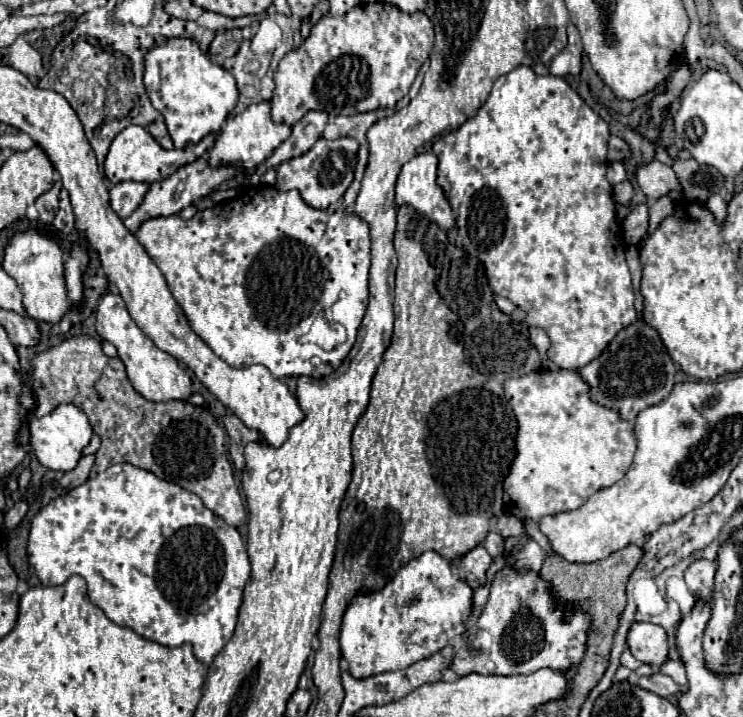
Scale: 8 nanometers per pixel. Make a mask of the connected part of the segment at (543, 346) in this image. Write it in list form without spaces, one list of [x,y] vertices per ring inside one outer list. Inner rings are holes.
[[[529,327],[529,337],[531,337],[531,343],[537,347],[537,351],[543,357],[547,353],[547,349],[549,349],[549,337],[539,327]]]

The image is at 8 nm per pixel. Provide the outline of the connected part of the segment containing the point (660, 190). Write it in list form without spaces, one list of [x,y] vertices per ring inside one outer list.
[[[657,159],[637,165],[635,177],[637,177],[641,191],[645,193],[645,197],[649,201],[653,201],[653,199],[657,201],[659,197],[667,195],[671,189],[679,189],[679,181],[677,181],[673,169],[665,163],[659,163]]]

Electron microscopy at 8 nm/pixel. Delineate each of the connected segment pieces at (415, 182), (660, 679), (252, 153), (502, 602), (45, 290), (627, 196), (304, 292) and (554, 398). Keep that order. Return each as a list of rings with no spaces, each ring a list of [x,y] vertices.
[[[433,153],[415,155],[407,161],[397,177],[395,185],[395,203],[401,207],[409,201],[419,213],[427,215],[443,229],[455,227],[453,211],[445,199],[443,189],[435,181],[437,173],[437,157]]]
[[[653,673],[649,677],[641,677],[639,679],[639,687],[659,695],[659,697],[671,697],[671,695],[677,695],[681,691],[681,687],[667,675],[661,675],[661,673]]]
[[[261,101],[255,105],[249,105],[243,113],[235,115],[225,123],[221,129],[211,153],[209,153],[209,163],[213,167],[221,165],[237,165],[247,171],[253,171],[259,163],[263,163],[287,137],[291,135],[291,125],[287,123],[275,123],[271,119],[271,103]]]
[[[509,567],[497,573],[493,585],[491,585],[491,595],[489,601],[479,617],[479,621],[465,631],[463,645],[461,649],[455,651],[453,661],[449,665],[451,671],[457,675],[467,675],[467,673],[479,673],[479,675],[529,675],[537,669],[549,667],[555,671],[565,671],[573,665],[577,665],[583,659],[585,653],[585,641],[587,641],[587,627],[589,627],[589,615],[581,611],[567,611],[567,609],[557,609],[555,603],[551,601],[549,585],[535,573],[519,573]]]
[[[27,229],[23,233],[15,233],[5,247],[1,265],[7,273],[11,273],[11,277],[15,277],[17,285],[21,287],[23,307],[31,319],[57,323],[69,311],[71,301],[63,279],[63,251],[43,231]]]
[[[623,181],[623,183],[619,183],[619,185],[613,187],[613,199],[619,205],[629,205],[631,197],[633,197],[633,187],[631,187],[629,181]]]
[[[259,185],[241,189],[235,199],[197,211],[197,215],[187,221],[179,215],[145,221],[135,237],[161,269],[191,329],[231,367],[243,369],[263,365],[275,379],[297,379],[303,375],[321,379],[337,371],[351,351],[347,341],[331,351],[323,351],[319,347],[301,345],[299,337],[309,331],[311,323],[323,309],[335,309],[335,305],[349,309],[353,303],[365,303],[367,309],[370,230],[355,211],[345,207],[337,207],[331,213],[327,209],[313,209],[303,201],[299,191],[285,193],[271,185]]]
[[[537,369],[523,377],[507,379],[503,383],[505,399],[513,407],[517,419],[515,447],[517,455],[503,481],[505,511],[519,519],[539,521],[545,515],[579,509],[593,493],[607,489],[621,481],[633,463],[637,449],[635,425],[621,419],[617,409],[607,409],[589,397],[589,385],[573,369]]]

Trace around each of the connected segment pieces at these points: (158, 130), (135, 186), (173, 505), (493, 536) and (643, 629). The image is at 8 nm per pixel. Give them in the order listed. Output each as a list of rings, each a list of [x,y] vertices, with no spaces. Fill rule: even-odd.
[[[151,123],[151,125],[149,125],[149,133],[153,135],[153,139],[155,139],[163,149],[173,149],[173,141],[171,141],[171,137],[169,137],[165,125]]]
[[[121,181],[121,183],[115,183],[109,191],[111,195],[111,207],[113,211],[125,219],[129,217],[143,201],[145,193],[149,191],[149,185],[147,183],[135,183],[135,181]]]
[[[131,463],[113,465],[95,479],[85,481],[45,505],[33,517],[27,555],[41,585],[63,585],[71,575],[81,575],[87,579],[91,603],[103,609],[111,621],[165,647],[191,643],[195,657],[205,665],[209,665],[231,639],[243,587],[251,573],[247,549],[235,527],[215,517],[195,493],[167,483]]]
[[[489,533],[489,535],[487,535],[487,539],[483,541],[483,547],[489,551],[489,555],[491,555],[491,557],[501,555],[501,553],[505,551],[505,543],[503,543],[501,535],[497,535],[497,533]]]
[[[633,623],[627,633],[627,647],[631,655],[643,663],[663,665],[667,661],[667,635],[659,625]]]

